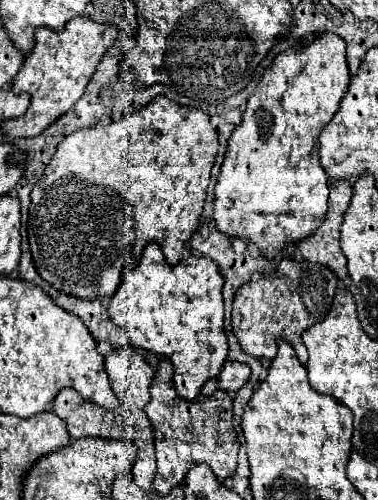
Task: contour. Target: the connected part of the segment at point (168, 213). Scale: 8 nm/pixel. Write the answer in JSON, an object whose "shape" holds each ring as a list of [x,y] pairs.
{"shape":[[[165,95],[109,125],[91,125],[69,133],[31,191],[27,233],[39,275],[63,293],[93,299],[115,293],[125,269],[141,259],[147,243],[159,243],[165,259],[177,265],[185,241],[199,225],[217,149],[217,129],[209,123],[209,113],[179,105]]]}

